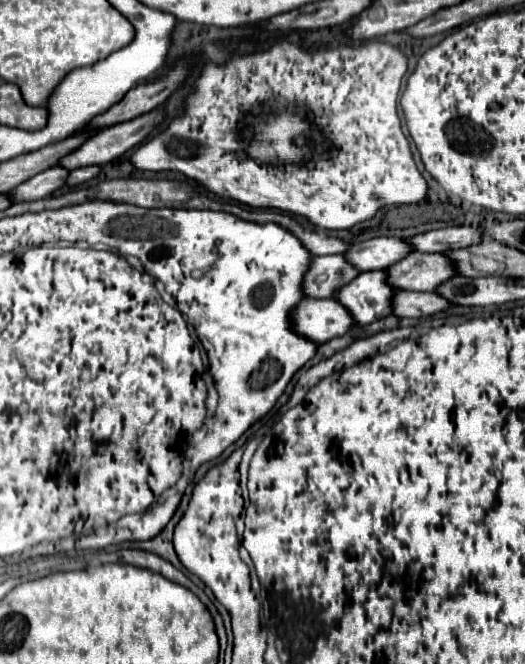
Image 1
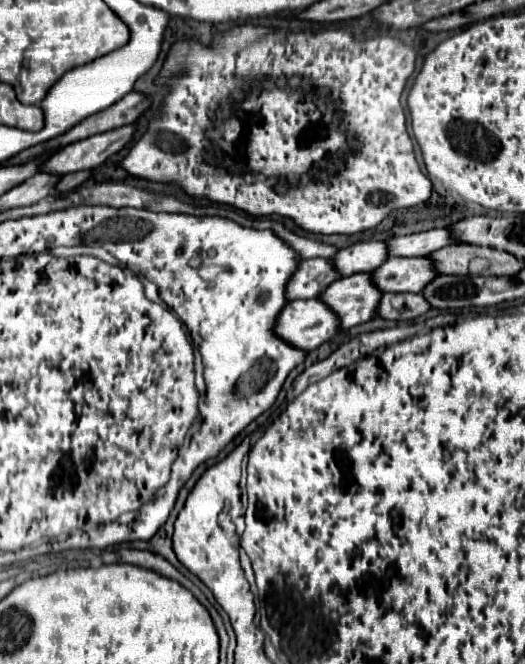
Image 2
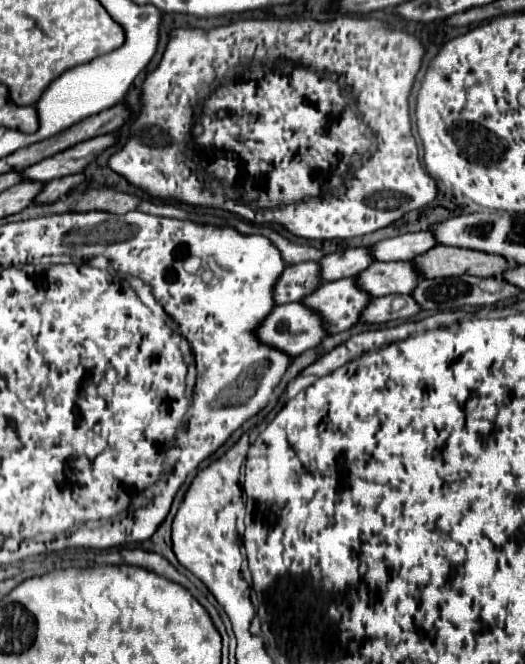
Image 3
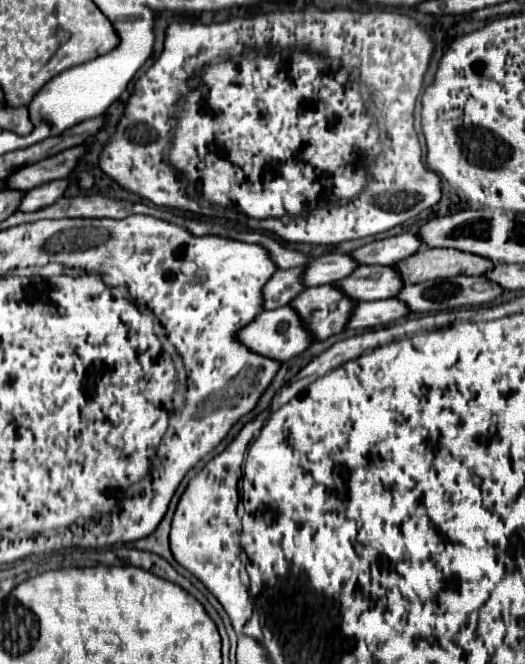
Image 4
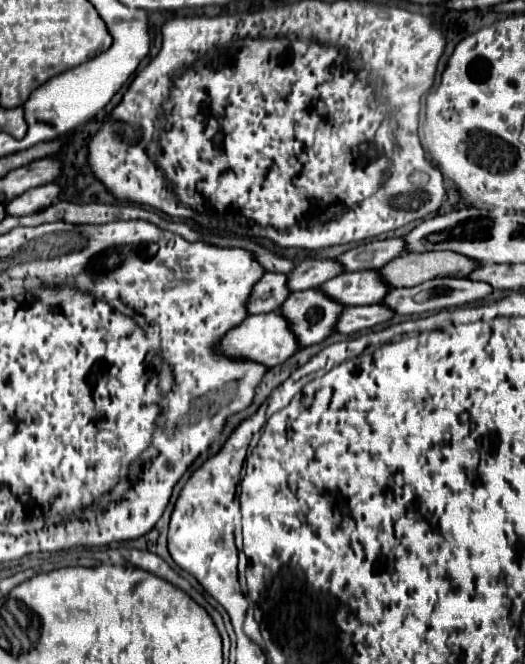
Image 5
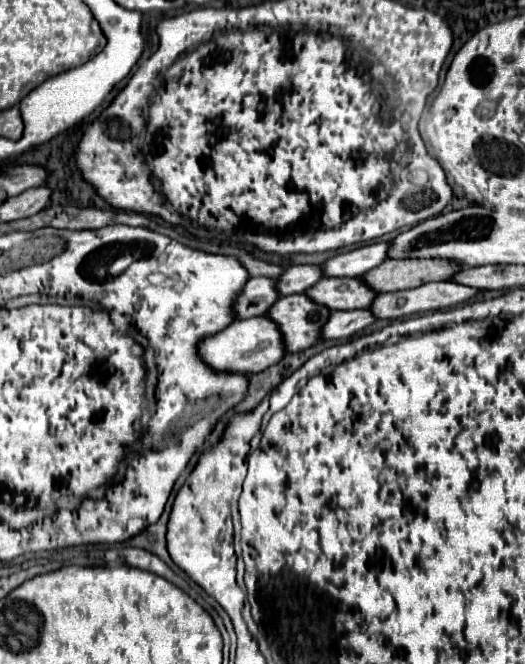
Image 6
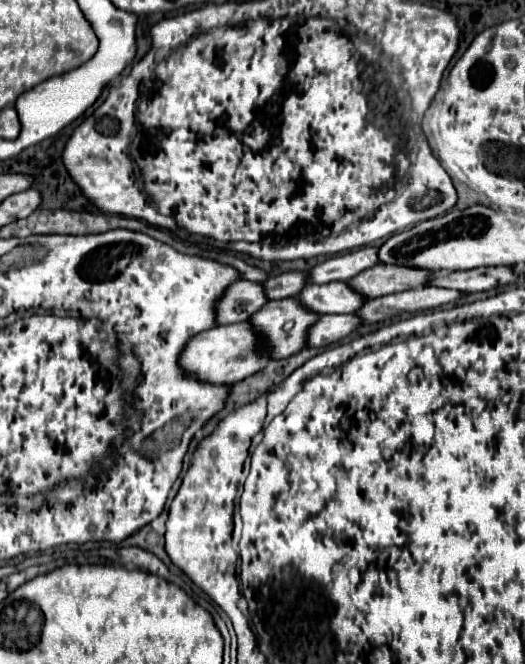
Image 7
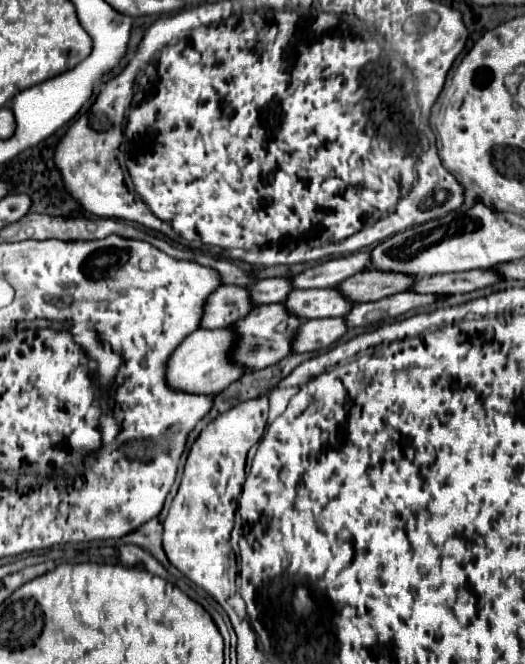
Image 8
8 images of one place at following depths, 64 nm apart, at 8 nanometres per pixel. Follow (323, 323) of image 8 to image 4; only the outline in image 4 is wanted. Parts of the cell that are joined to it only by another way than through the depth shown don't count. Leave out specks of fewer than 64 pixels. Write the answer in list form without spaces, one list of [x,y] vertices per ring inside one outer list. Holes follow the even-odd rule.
[[[386,298],[386,300],[376,300],[376,302],[360,302],[358,306],[354,306],[346,328],[350,328],[350,330],[374,328],[380,324],[394,322],[406,314],[408,314],[408,308],[396,298]]]

